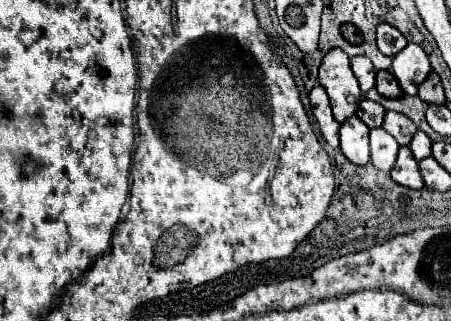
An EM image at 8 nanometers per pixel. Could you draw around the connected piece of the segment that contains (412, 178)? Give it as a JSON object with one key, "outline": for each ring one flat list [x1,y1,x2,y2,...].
{"outline":[[401,147,399,155,397,155,397,163,391,171,393,181,397,181,403,187,409,189,423,189,423,177,419,173,419,165,417,159,413,157,409,147]]}

